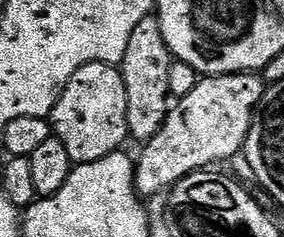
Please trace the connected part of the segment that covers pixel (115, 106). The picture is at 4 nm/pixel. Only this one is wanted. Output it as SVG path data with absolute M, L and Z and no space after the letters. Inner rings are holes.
M101 62L86 64L74 72L70 84L62 92L50 115L52 133L70 152L74 164L102 160L117 153L124 141L129 141L126 120L126 84L119 69Z

